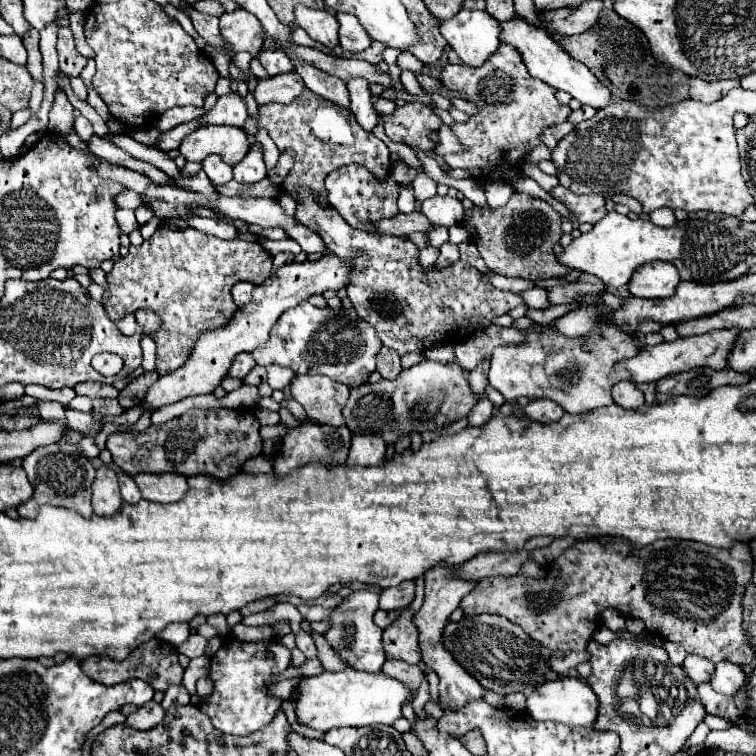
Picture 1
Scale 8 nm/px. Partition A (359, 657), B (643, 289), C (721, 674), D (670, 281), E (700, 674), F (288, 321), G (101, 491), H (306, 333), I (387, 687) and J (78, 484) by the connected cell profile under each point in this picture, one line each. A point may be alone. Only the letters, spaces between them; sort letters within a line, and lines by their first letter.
A
B D
C
E
F H
G
I
J

